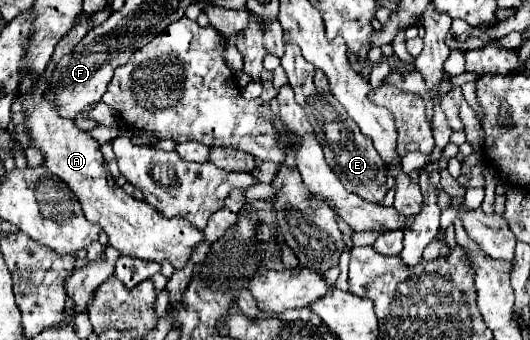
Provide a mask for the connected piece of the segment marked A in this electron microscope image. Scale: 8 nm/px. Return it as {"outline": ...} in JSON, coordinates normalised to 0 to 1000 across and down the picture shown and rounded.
{"outline":[[[92,182],[85,224],[62,253],[51,218],[40,218],[40,265],[36,300],[51,324],[47,371],[58,388],[62,429],[85,447],[85,488],[96,512],[111,518],[149,582],[164,647],[187,659],[198,688],[206,694],[206,718],[225,735],[232,753],[251,753],[266,765],[292,765],[308,771],[319,765],[330,794],[349,788],[353,765],[360,759],[372,718],[387,706],[387,688],[372,676],[353,647],[338,641],[311,641],[285,612],[285,600],[270,588],[255,588],[251,576],[236,571],[232,553],[217,547],[213,518],[206,500],[198,506],[194,453],[187,447],[187,418],[175,412],[164,388],[149,382],[142,359],[119,353],[89,294],[81,294],[81,247],[89,247],[89,224],[96,224],[96,200],[104,188]]]}

